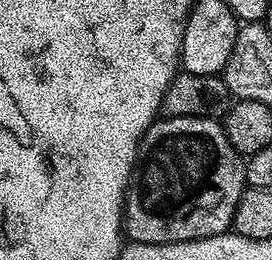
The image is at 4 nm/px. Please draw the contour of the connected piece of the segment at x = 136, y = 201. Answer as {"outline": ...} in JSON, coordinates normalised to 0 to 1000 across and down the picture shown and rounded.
{"outline":[[[610,446],[607,454],[570,458],[551,496],[522,519],[522,565],[507,573],[500,658],[463,746],[456,804],[460,919],[500,938],[643,938],[647,931],[691,931],[768,908],[813,908],[857,865],[868,792],[908,719],[904,638],[893,604],[879,600],[875,581],[853,562],[853,546],[838,546],[831,496],[805,465],[757,462],[746,446]]]}

